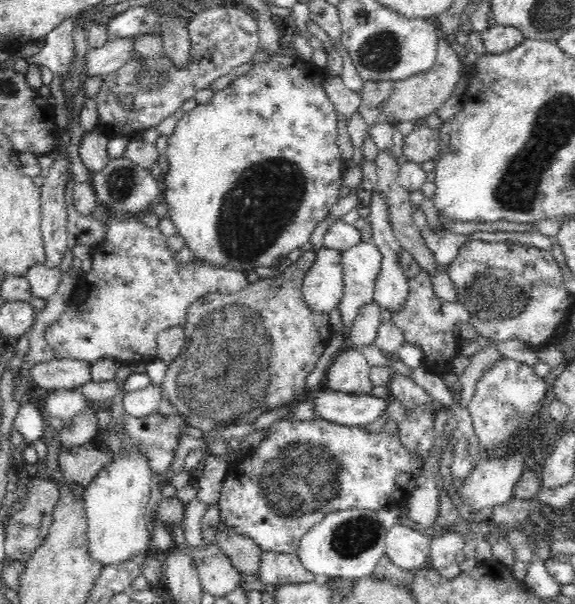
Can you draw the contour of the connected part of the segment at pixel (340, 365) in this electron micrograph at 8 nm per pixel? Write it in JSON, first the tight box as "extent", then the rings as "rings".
{"extent":[324,347,374,395],"rings":[[[346,347],[346,351],[338,353],[334,358],[334,364],[330,366],[328,371],[328,380],[324,388],[340,393],[350,395],[370,395],[374,388],[371,380],[371,367],[366,361],[365,356],[357,349]]]}

